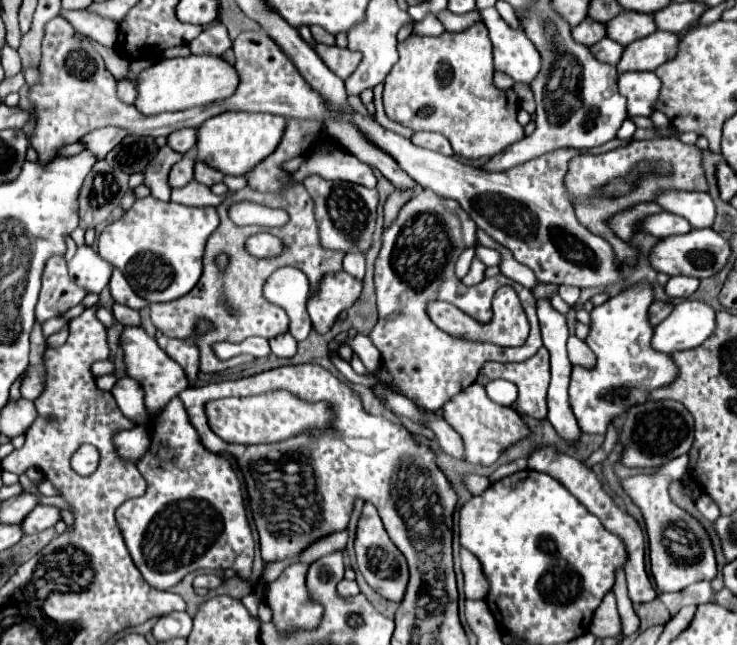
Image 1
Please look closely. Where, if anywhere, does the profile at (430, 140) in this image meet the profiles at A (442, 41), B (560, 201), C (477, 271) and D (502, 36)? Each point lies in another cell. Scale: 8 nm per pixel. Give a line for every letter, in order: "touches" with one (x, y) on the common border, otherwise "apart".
A: touches (442, 135)
B: touches (430, 149)
C: apart
D: apart

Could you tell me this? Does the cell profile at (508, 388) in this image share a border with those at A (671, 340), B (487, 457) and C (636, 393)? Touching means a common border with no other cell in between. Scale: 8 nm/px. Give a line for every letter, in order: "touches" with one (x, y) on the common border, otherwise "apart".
A: apart
B: touches (494, 400)
C: apart

